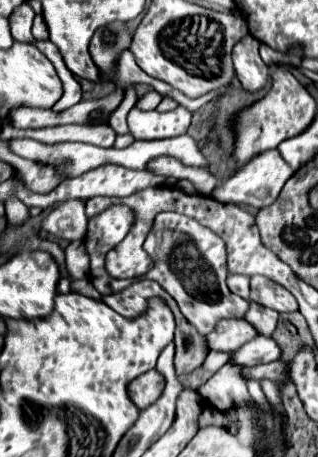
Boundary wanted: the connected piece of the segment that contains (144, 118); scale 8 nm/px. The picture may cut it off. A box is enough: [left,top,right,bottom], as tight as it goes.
[127,106,191,140]

